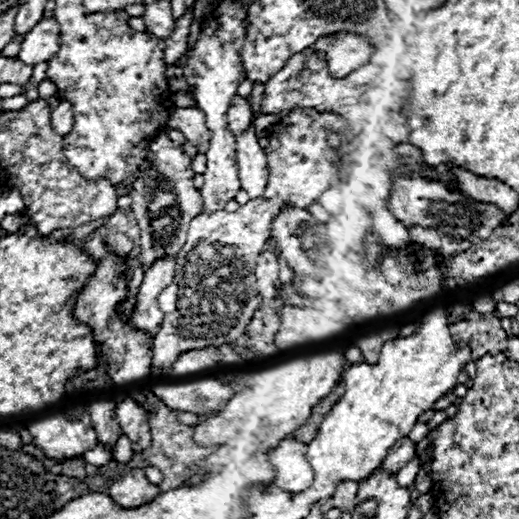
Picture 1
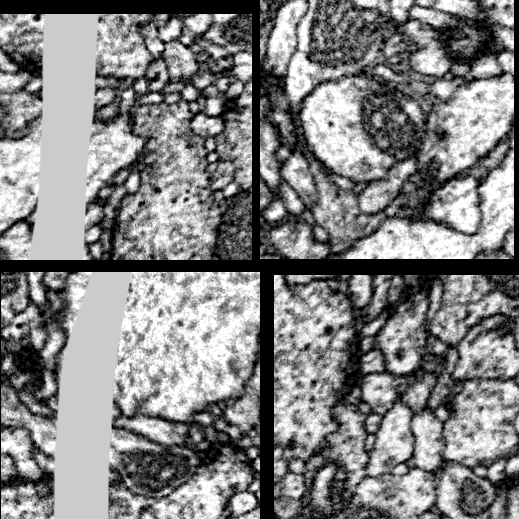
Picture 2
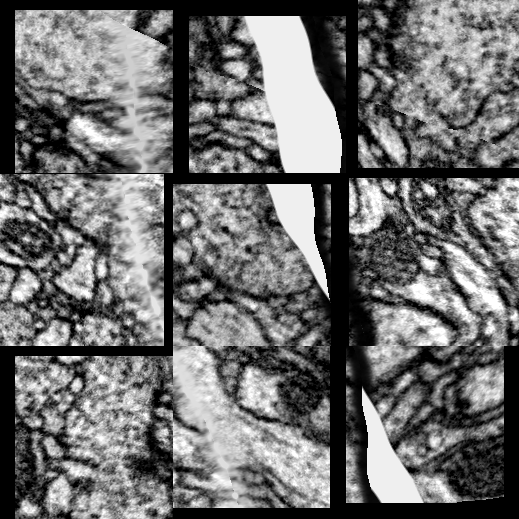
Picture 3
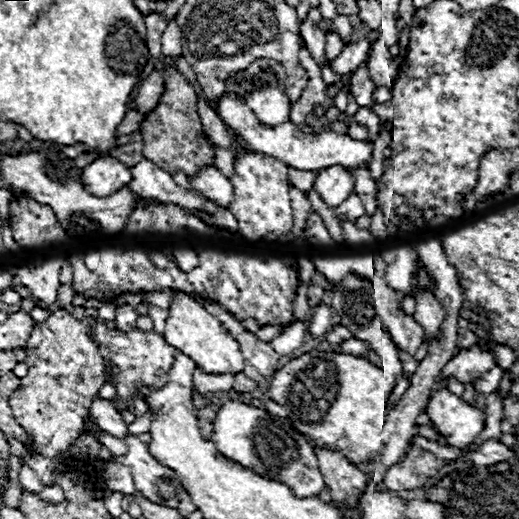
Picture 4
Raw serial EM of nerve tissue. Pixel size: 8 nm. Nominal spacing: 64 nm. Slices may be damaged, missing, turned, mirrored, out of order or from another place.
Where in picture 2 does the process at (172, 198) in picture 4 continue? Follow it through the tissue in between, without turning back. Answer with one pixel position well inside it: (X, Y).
(479, 430)

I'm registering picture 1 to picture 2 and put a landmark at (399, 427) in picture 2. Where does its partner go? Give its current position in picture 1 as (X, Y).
(225, 162)

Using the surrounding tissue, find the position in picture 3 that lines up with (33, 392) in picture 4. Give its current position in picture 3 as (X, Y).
(89, 401)

